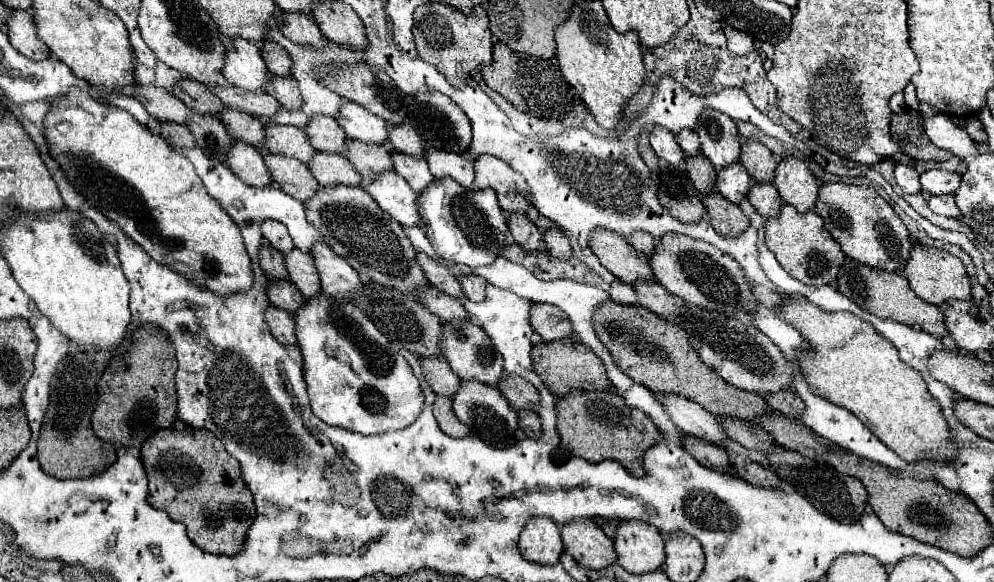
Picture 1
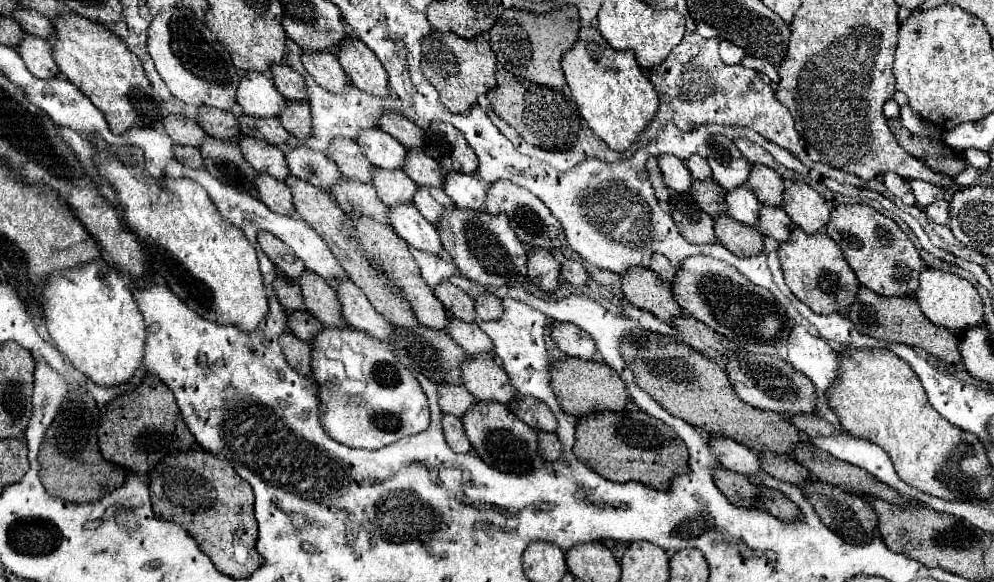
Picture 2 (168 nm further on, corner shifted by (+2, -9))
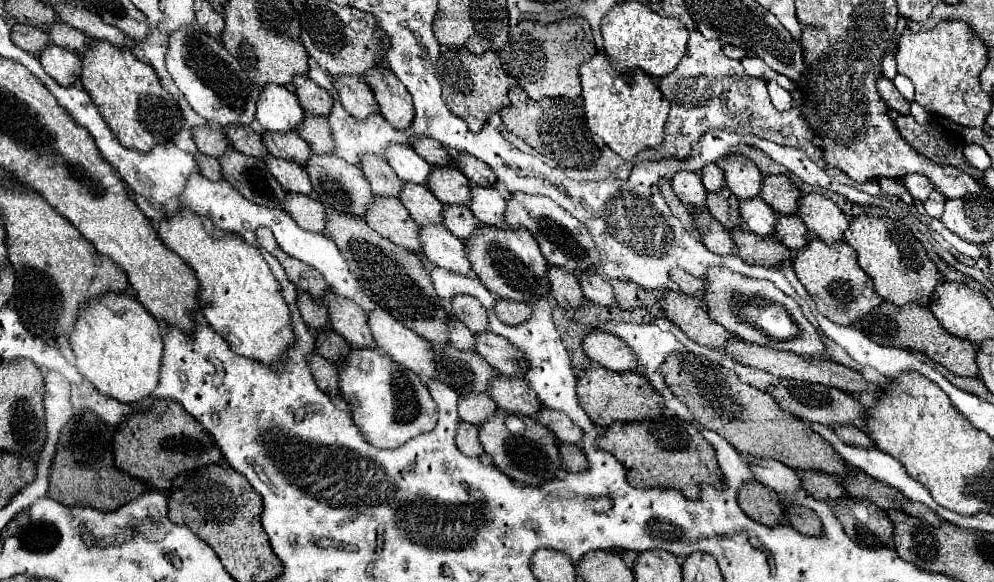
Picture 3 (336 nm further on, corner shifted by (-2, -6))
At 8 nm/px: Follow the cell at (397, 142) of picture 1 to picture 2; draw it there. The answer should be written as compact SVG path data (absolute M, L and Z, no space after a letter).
M423 149L421 151L407 151L403 169L419 187L423 187L423 185L441 187L443 185L441 165L435 159L431 159Z

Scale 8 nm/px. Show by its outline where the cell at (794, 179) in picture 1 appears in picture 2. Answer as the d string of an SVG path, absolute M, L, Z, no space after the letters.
M793 181L783 191L781 207L789 215L789 219L801 227L805 233L821 231L829 221L829 203L807 183Z

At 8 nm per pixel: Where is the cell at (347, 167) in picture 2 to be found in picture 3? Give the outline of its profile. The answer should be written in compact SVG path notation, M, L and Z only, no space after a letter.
M367 154L361 166L363 174L367 176L373 192L383 198L397 198L403 188L403 180L393 172L389 162L381 156Z

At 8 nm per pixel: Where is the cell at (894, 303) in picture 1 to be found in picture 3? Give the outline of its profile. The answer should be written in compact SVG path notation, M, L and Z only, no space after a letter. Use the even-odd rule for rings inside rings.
M883 302L879 308L875 308L875 312L865 316L865 320L861 318L859 328L877 344L923 352L933 362L945 366L947 370L951 370L957 376L977 378L977 360L975 360L977 348L975 348L975 344L945 332L945 328L939 324L939 320L931 314L929 308L923 308L919 304L905 304L903 308L897 308L889 302ZM881 316L885 316L885 318L881 318Z

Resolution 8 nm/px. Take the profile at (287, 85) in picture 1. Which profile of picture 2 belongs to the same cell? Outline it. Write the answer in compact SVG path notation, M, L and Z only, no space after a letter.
M287 101L285 103L285 111L281 111L279 115L283 127L299 137L305 139L311 135L311 111L309 111L309 103L295 103L295 101Z

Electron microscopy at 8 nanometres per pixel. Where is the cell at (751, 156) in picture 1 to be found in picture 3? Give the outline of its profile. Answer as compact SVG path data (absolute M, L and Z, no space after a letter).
M777 174L777 176L765 176L761 198L777 214L789 216L789 214L797 214L801 192L797 190L797 186L785 174Z

